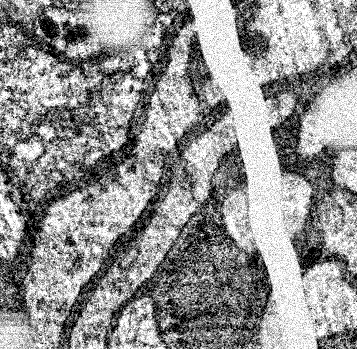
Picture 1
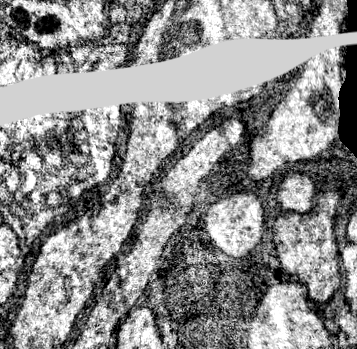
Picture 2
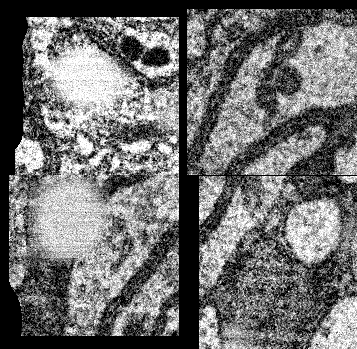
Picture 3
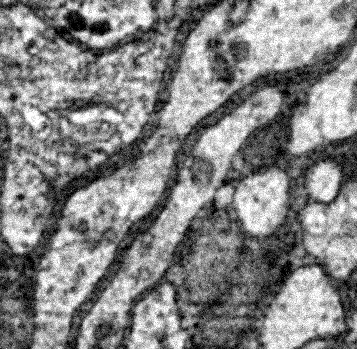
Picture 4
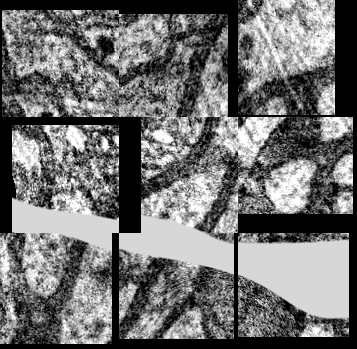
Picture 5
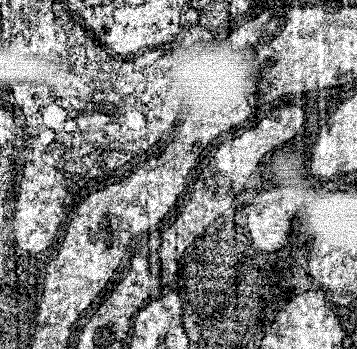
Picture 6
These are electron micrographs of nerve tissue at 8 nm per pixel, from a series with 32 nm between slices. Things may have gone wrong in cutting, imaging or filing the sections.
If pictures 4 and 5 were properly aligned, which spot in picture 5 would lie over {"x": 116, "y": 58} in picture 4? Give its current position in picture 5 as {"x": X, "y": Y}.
{"x": 133, "y": 89}

